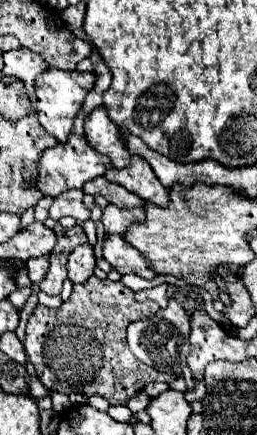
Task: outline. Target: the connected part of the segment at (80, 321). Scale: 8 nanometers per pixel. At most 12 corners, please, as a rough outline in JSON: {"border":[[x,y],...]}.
{"border":[[90,276],[38,304],[24,348],[46,388],[126,406],[154,378],[126,344],[154,316]]}

